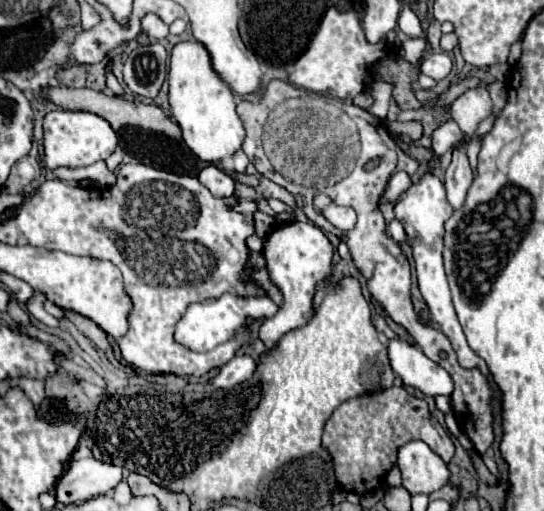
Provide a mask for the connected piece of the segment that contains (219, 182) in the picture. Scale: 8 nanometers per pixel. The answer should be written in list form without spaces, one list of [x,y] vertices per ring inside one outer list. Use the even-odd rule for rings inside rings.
[[[208,166],[198,174],[198,180],[210,190],[212,196],[218,198],[228,198],[234,194],[234,180],[224,174],[222,170],[218,170],[216,166]]]

